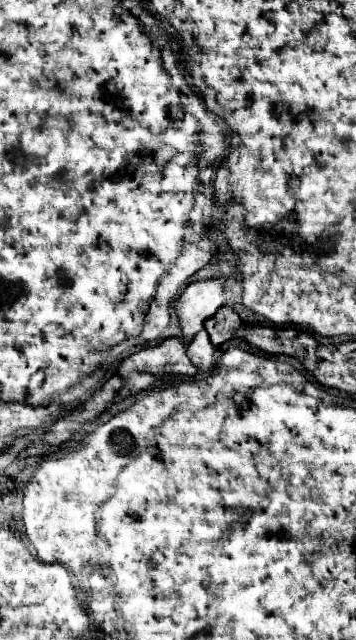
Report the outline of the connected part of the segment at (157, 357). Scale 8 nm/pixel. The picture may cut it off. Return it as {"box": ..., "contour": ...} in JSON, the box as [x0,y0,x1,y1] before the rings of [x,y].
{"box":[117,338,197,380],"contour":[[[167,338],[157,346],[149,346],[131,354],[117,368],[117,374],[123,380],[133,372],[147,372],[153,376],[169,376],[169,374],[195,376],[197,368],[189,362],[179,338]]]}

